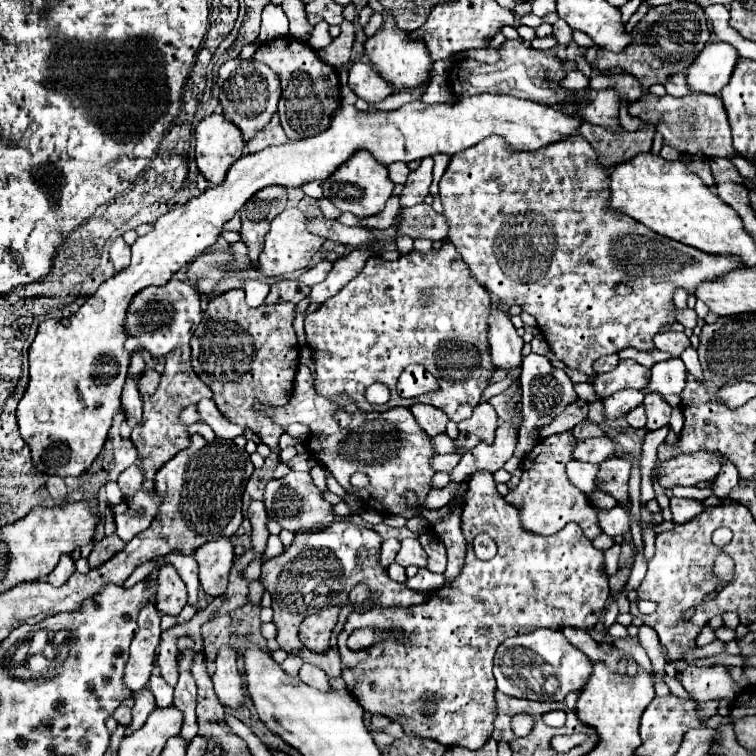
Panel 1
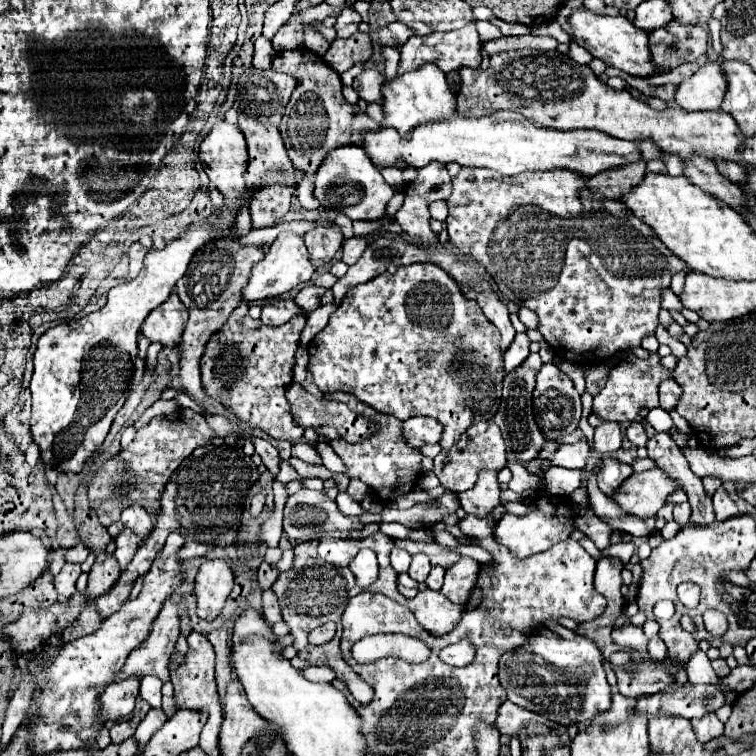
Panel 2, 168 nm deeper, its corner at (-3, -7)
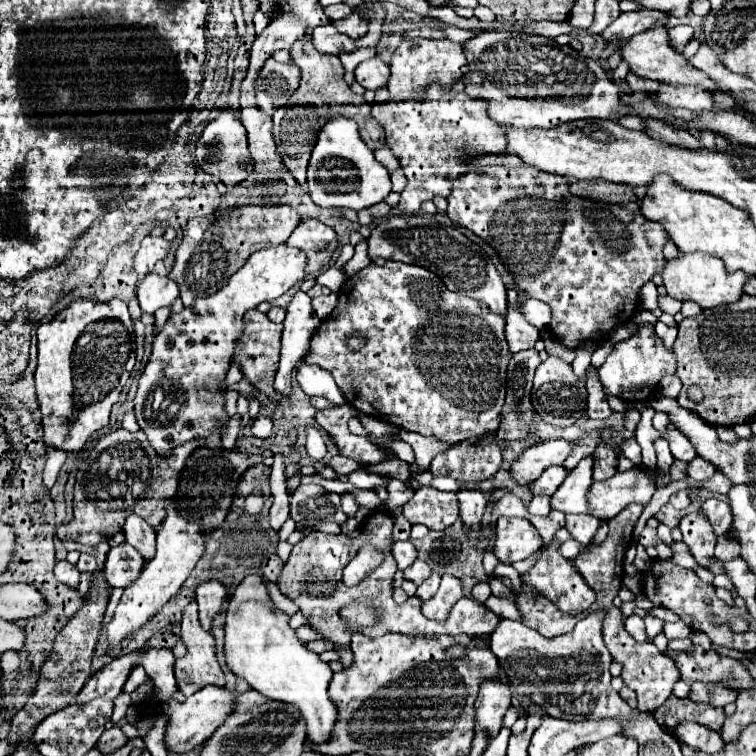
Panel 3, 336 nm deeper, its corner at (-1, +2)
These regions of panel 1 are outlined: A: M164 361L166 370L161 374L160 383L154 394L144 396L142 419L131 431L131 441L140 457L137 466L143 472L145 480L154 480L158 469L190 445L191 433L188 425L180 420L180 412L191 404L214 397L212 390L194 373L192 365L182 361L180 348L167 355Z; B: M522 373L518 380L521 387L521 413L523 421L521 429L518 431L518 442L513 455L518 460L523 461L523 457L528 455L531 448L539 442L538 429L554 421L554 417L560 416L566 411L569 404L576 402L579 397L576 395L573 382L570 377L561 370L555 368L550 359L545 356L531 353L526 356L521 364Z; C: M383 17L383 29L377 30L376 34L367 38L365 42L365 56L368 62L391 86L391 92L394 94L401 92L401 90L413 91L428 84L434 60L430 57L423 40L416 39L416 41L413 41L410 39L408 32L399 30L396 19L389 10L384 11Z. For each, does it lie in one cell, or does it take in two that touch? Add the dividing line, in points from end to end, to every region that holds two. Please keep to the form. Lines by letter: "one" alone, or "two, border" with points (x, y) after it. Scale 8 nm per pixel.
A: one
B: one
C: one

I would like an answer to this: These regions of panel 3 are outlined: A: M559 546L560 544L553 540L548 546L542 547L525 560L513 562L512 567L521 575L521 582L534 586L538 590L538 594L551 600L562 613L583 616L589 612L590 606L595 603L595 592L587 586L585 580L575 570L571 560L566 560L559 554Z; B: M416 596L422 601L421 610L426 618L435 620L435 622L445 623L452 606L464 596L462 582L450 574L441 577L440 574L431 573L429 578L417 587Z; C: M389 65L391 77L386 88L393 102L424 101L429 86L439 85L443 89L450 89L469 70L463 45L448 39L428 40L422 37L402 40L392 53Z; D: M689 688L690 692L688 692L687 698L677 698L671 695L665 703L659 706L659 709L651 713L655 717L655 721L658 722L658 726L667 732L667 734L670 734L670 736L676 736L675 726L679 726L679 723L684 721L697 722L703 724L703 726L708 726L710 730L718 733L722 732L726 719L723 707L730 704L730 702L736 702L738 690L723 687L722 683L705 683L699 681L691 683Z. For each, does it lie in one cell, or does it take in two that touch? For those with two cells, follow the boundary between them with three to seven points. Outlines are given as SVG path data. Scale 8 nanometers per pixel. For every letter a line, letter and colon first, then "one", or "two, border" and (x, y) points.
A: two, border (544, 547), (533, 565), (521, 575)
B: two, border (442, 577), (437, 591), (422, 603)
C: one
D: two, border (687, 697), (694, 701), (722, 707)

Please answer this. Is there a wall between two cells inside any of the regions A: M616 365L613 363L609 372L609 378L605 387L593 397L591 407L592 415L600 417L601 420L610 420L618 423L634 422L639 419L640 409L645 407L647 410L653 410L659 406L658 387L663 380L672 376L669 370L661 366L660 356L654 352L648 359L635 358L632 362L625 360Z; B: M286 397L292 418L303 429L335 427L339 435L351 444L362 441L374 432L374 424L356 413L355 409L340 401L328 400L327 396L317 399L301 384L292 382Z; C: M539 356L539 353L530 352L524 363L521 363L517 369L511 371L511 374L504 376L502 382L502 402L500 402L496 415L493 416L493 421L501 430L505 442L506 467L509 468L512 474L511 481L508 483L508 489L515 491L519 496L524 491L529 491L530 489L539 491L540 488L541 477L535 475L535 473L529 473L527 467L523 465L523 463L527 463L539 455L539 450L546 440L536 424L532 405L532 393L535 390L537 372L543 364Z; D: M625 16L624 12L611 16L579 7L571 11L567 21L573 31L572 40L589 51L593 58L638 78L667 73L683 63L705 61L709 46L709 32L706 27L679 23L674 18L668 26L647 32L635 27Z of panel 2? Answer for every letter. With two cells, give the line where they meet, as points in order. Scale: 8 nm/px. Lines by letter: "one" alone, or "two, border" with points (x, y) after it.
A: one
B: one
C: one
D: two, border (649, 32), (647, 44), (650, 61), (655, 67), (656, 72)

